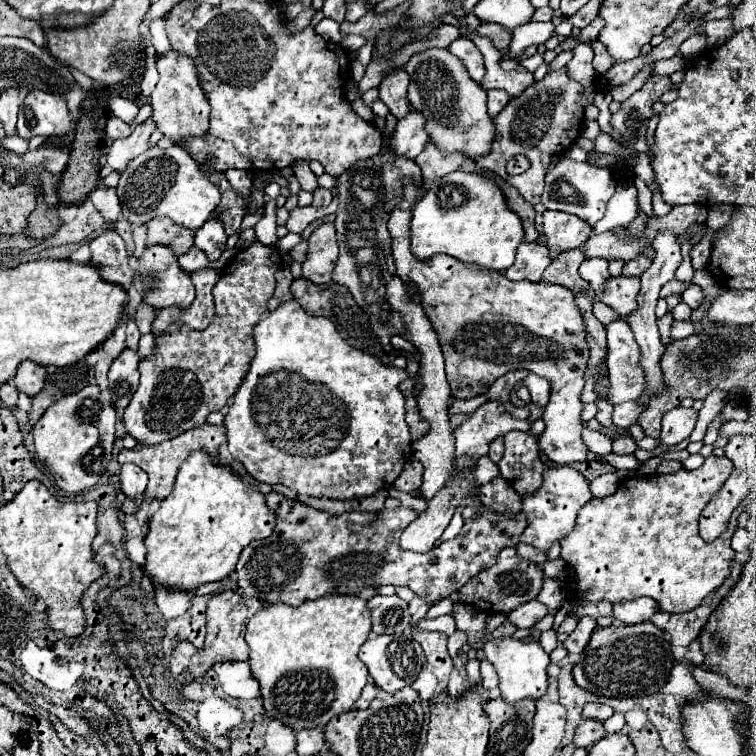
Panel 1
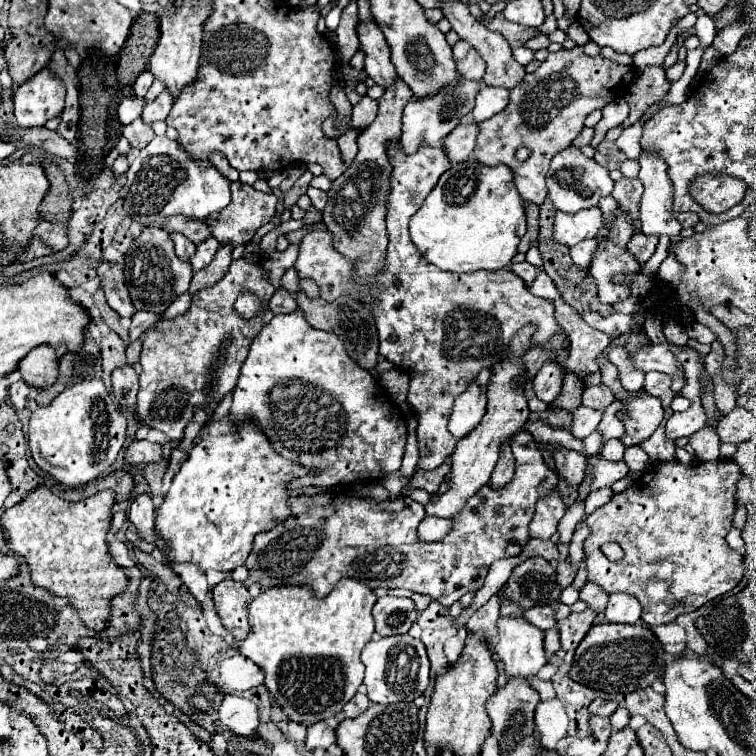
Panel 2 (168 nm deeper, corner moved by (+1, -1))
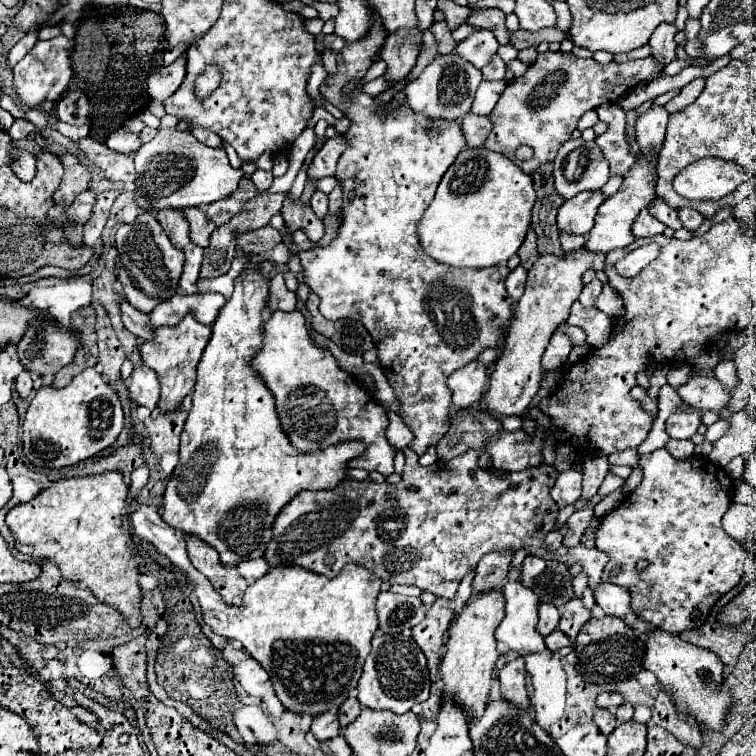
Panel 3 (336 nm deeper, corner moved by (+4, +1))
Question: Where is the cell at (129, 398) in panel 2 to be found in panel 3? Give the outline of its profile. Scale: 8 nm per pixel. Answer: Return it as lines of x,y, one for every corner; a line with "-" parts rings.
146,365
136,367
130,375
130,379
126,381
126,389
134,403
144,405
148,409
156,407
160,389
158,389
158,377
150,367
146,367

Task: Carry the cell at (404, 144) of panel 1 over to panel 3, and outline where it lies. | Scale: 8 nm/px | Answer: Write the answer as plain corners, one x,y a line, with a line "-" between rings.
448,53
448,55
436,55
436,59
420,73
418,79
408,83
404,89
406,93
406,107
414,113
422,113
428,119
444,119
444,121
456,121
462,119
470,107
476,93
478,83
482,81
482,75
476,67
472,67
468,61
464,61
460,55

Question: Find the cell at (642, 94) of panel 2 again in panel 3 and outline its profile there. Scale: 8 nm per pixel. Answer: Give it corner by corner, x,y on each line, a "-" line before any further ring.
662,23
650,37
648,45
652,49
652,59
656,59
656,63
660,65
668,65
670,61
676,59
676,43
674,43
674,35
676,35
676,27

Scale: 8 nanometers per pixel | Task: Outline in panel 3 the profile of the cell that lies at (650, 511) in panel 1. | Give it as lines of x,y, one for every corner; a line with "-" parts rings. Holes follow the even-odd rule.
666,447
642,455
640,465
644,469
642,483
630,495
626,495
620,507
602,517
600,527
596,531
596,547
610,557
608,565
604,567
602,579
630,589
632,611
640,619
668,633
682,633
684,629
700,627
708,617
714,601
726,591
730,591
734,585
738,585
738,581
742,579
744,561
748,559
748,553
738,541
728,537
720,525
732,501
730,489
734,481
722,467
710,463
708,459
676,459
-
638,559
650,561
650,567
644,573
636,571
-
616,565
622,567
622,573
618,577
612,577
610,571

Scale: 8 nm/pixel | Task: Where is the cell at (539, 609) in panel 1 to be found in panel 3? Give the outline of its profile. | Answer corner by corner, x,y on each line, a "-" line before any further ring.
542,603
540,607
538,607
538,633
540,635
548,635
548,633
552,633
554,629
556,629
556,625
558,625
558,621
560,621
560,613
558,613
558,609
554,607
554,605
548,605
548,603

